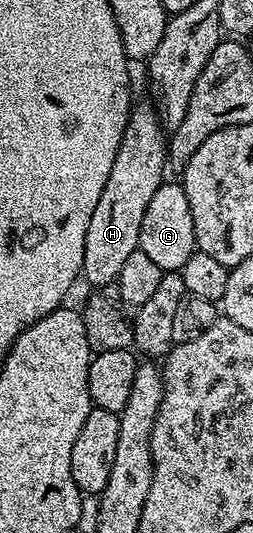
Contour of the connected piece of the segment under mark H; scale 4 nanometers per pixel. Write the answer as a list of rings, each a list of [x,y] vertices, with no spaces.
[[[142,103],[131,110],[116,161],[112,161],[112,173],[108,173],[108,185],[104,185],[104,193],[100,193],[100,201],[96,201],[96,210],[92,212],[92,221],[88,221],[81,278],[87,279],[94,289],[103,289],[115,282],[124,261],[138,250],[144,209],[148,209],[148,201],[152,201],[156,189],[164,182],[162,170],[168,167],[168,135],[159,112],[151,107]]]

